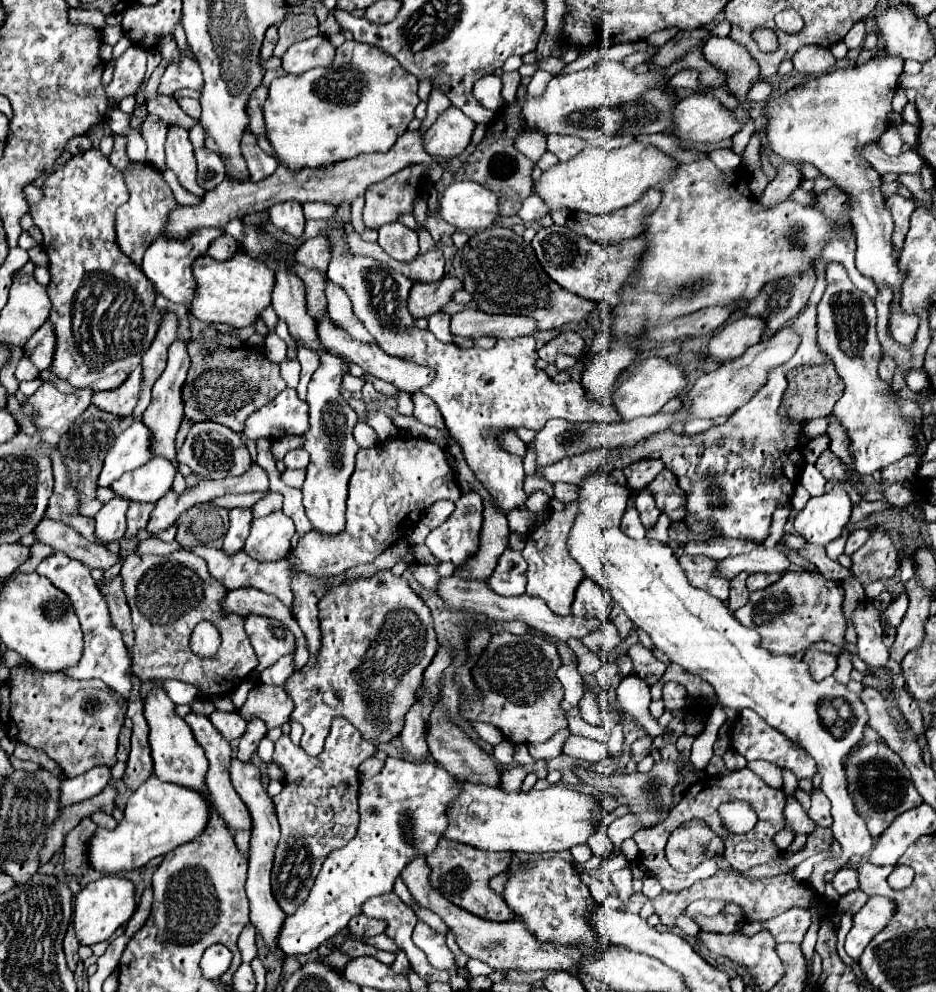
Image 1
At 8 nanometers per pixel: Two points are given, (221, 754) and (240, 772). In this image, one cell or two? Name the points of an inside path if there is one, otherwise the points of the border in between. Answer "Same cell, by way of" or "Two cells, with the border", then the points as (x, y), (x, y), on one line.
Two cells, with the border (232, 759), (229, 768), (230, 779), (233, 788), (235, 788), (237, 794), (239, 794), (241, 800), (247, 805), (251, 813), (251, 832)

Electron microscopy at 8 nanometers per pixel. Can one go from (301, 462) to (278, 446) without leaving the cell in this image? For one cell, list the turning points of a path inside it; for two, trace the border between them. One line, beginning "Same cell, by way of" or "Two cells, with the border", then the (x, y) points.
Two cells, with the border (282, 459), (284, 458), (284, 455), (287, 454), (287, 452), (303, 447)

